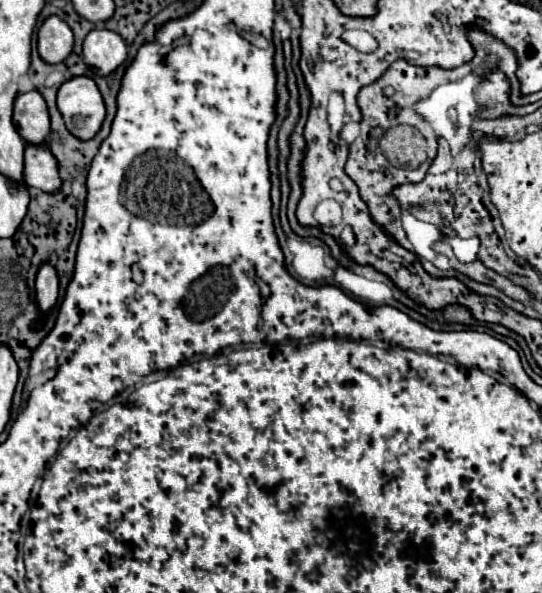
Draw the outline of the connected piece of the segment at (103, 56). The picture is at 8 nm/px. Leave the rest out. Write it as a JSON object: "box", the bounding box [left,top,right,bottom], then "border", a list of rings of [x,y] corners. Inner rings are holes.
{"box":[84,29,126,75],"border":[[[92,29],[84,39],[84,61],[98,75],[112,73],[126,59],[124,39],[110,29]]]}

